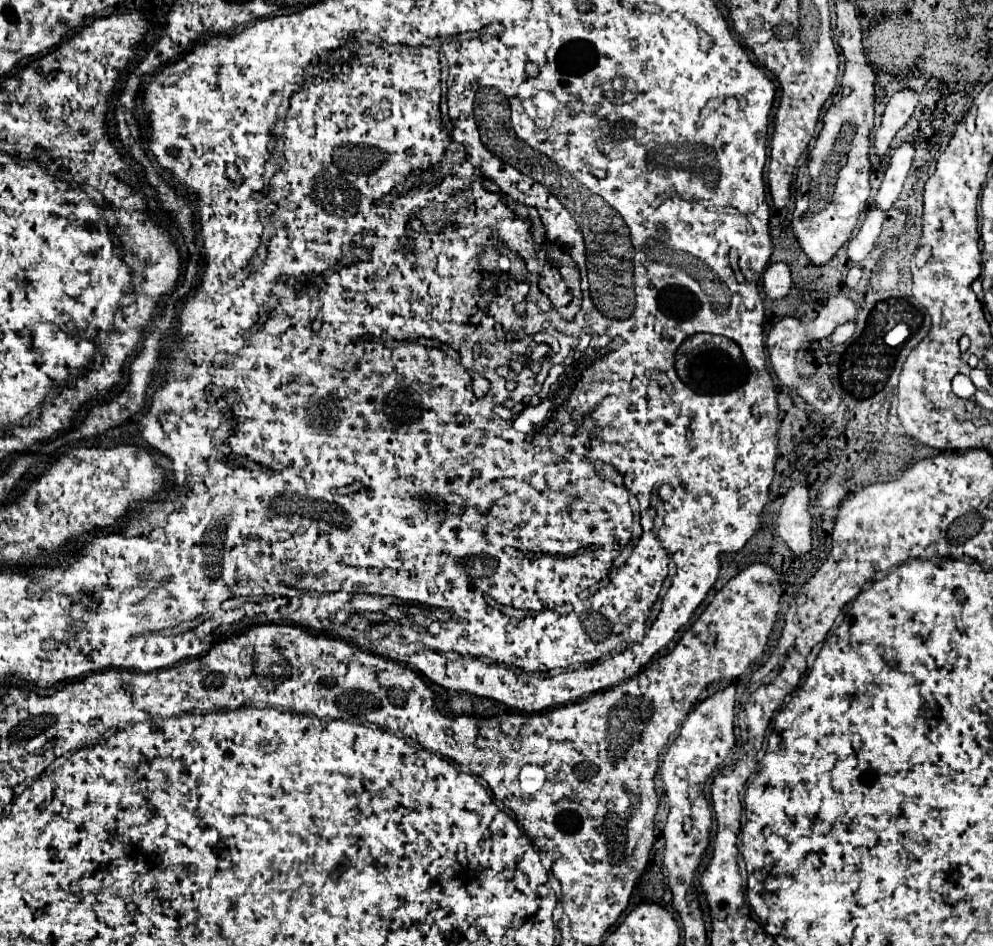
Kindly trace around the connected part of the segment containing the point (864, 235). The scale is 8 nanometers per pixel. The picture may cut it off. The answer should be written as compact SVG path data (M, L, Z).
M873 208L867 212L867 218L863 220L861 228L857 230L857 234L847 244L847 256L851 262L861 262L873 250L879 234L881 234L883 218L885 218L883 210Z

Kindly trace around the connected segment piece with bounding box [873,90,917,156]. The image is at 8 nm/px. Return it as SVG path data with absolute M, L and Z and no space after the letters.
M901 90L895 96L891 96L891 100L887 102L885 112L881 116L881 126L877 128L877 134L873 140L877 156L887 154L891 140L895 138L897 130L905 126L905 122L913 114L915 106L917 106L917 94L913 90Z

